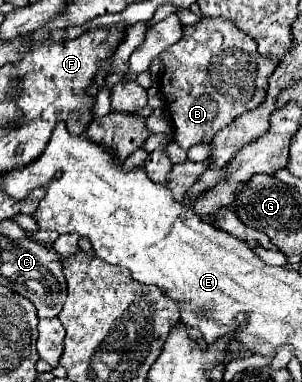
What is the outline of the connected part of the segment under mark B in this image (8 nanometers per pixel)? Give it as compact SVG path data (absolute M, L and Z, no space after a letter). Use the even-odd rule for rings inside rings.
M202 18L198 24L184 26L183 37L164 50L160 58L166 66L162 76L162 96L174 122L174 142L186 150L194 144L210 142L214 134L228 126L236 116L260 106L266 98L268 78L278 66L274 58L260 56L256 50L256 42L224 18Z

